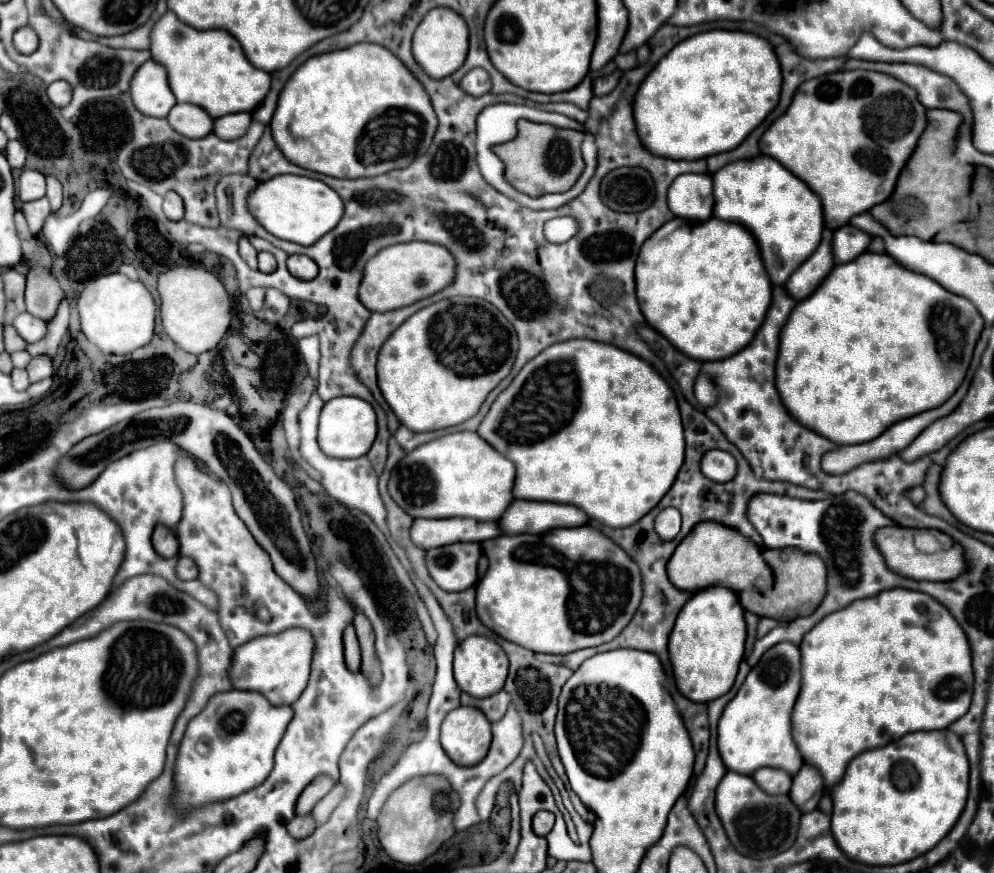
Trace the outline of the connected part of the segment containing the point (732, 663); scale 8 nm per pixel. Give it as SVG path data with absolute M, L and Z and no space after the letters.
M726 584L708 586L708 590L696 592L682 606L668 644L678 690L688 694L692 702L710 702L724 696L738 674L738 664L744 656L744 642L746 620L738 594Z

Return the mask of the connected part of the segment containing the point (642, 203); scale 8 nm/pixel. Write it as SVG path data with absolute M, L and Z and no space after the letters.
M642 168L612 170L602 180L600 192L604 204L616 212L642 212L654 202L654 194L650 192L650 174Z

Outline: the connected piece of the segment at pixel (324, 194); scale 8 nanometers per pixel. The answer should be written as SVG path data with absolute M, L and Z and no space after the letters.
M276 176L258 184L258 188L248 198L252 214L256 220L274 236L296 242L300 246L312 246L324 234L334 230L344 216L342 198L324 182L306 176Z

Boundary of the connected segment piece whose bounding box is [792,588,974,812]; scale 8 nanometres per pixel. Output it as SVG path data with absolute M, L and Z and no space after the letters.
M906 588L884 590L828 614L800 644L802 690L794 706L794 740L804 762L816 766L826 782L820 810L830 812L830 786L840 782L846 766L864 750L886 746L918 730L944 730L962 718L972 702L974 670L970 642L952 614L924 592Z

